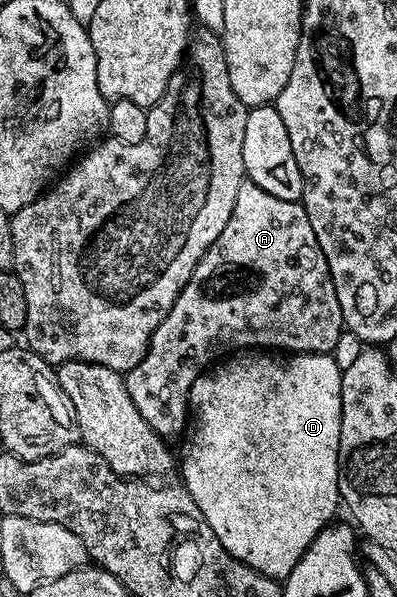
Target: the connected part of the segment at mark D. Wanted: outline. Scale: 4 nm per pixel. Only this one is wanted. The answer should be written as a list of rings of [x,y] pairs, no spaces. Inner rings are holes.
[[[249,349],[244,353],[233,353],[228,357],[222,358],[216,365],[210,366],[201,372],[201,376],[195,381],[195,385],[191,385],[191,393],[189,394],[189,414],[191,416],[191,426],[188,428],[187,436],[189,440],[185,443],[185,456],[180,456],[179,471],[181,467],[180,482],[191,493],[191,497],[195,501],[195,505],[199,505],[199,513],[203,513],[203,517],[207,517],[207,525],[211,525],[211,529],[215,533],[215,537],[219,537],[219,541],[223,545],[223,549],[227,549],[227,553],[231,553],[231,557],[235,557],[239,561],[243,561],[243,565],[247,565],[251,569],[255,569],[259,573],[263,573],[269,579],[284,581],[291,573],[291,569],[295,569],[295,565],[303,557],[303,553],[311,545],[311,541],[315,541],[315,537],[324,527],[330,526],[334,522],[337,507],[339,511],[339,496],[341,490],[337,482],[339,481],[339,433],[341,432],[341,373],[342,370],[334,361],[332,354],[311,353],[310,351],[302,351],[300,353],[270,353],[265,349]]]

